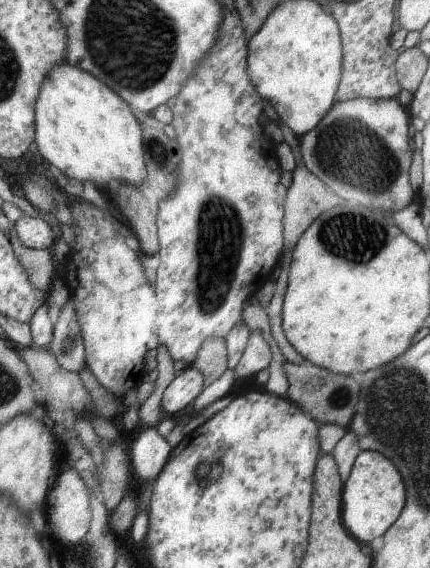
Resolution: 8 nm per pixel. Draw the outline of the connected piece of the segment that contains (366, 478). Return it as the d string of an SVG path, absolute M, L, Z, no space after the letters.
M362 450L356 457L343 492L343 523L361 543L387 534L406 506L407 487L399 469L379 452Z

